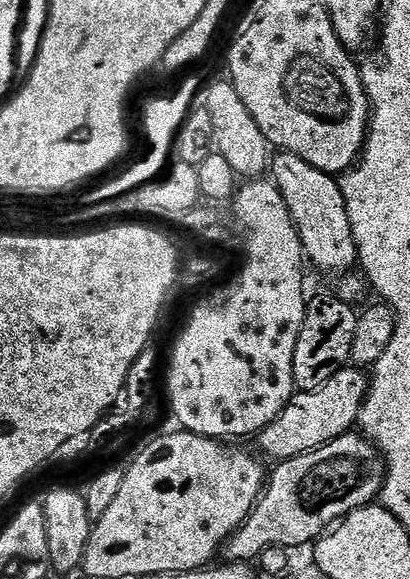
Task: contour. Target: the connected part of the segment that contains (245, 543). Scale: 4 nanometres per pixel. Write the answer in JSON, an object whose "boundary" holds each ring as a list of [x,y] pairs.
{"boundary":[[[358,432],[342,434],[336,440],[324,444],[307,454],[288,458],[277,463],[278,466],[269,475],[261,498],[255,504],[252,513],[247,516],[242,527],[235,532],[224,547],[224,554],[230,562],[249,563],[257,559],[264,548],[272,546],[309,547],[322,537],[335,524],[342,521],[347,514],[361,506],[371,505],[381,495],[382,486],[386,483],[386,460],[381,450],[369,438]]]}

